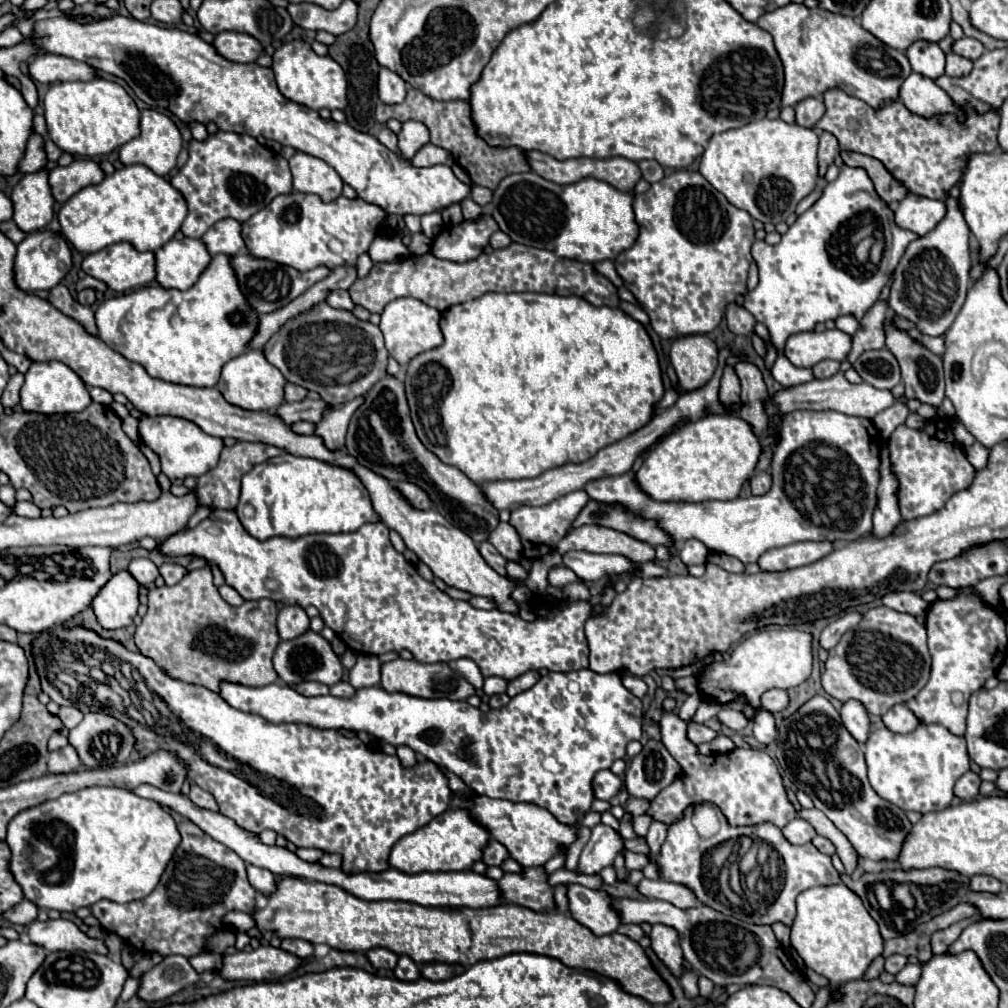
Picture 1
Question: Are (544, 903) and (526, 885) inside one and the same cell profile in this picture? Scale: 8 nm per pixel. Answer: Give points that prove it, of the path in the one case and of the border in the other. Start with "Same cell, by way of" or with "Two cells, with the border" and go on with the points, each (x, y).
Same cell, by way of (548, 890)

